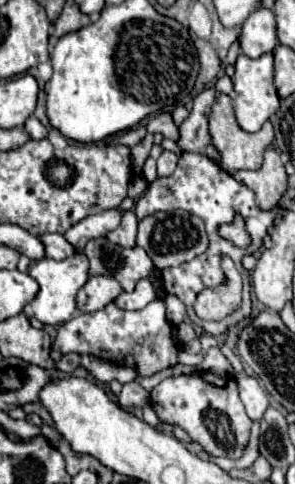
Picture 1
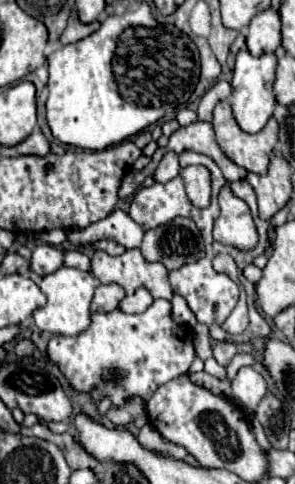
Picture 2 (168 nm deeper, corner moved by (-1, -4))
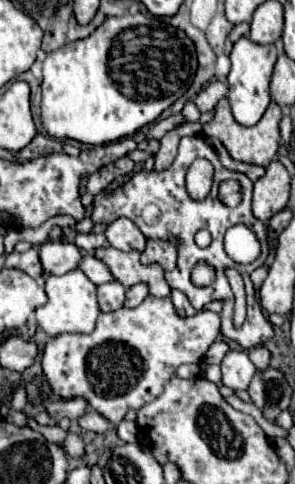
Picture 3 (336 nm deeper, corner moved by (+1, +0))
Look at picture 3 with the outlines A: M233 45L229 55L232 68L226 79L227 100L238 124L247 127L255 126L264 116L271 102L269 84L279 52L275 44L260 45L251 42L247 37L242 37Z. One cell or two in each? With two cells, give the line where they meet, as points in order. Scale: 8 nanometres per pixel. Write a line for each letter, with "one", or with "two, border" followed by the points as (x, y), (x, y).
A: one

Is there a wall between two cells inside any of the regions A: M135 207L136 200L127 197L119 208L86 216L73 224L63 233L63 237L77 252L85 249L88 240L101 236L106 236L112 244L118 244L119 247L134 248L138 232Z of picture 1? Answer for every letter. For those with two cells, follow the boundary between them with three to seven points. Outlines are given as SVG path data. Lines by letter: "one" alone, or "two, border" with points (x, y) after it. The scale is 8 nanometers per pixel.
A: two, border (134, 209), (126, 209), (121, 214), (119, 224), (105, 235)

